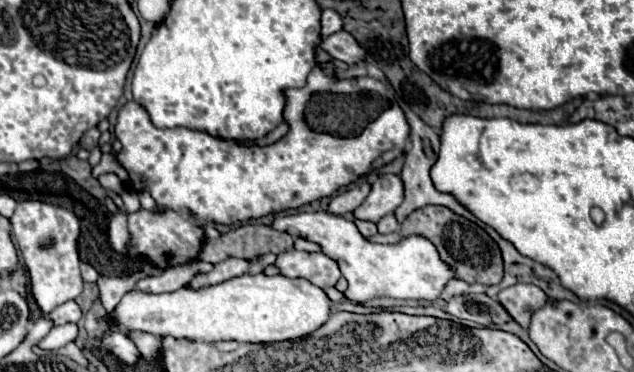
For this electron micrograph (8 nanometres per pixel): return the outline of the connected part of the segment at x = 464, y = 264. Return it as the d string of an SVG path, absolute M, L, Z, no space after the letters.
M424 206L424 208L418 208L414 210L402 224L396 232L392 234L376 234L374 238L370 238L372 242L386 242L386 244L398 244L400 240L408 238L408 236L424 236L428 238L438 254L440 254L440 260L446 262L458 280L464 280L468 284L486 284L486 286L494 286L494 284L500 284L502 280L502 254L500 254L500 248L498 244L474 222L462 218L462 216L456 216L452 210L444 208L444 206Z

